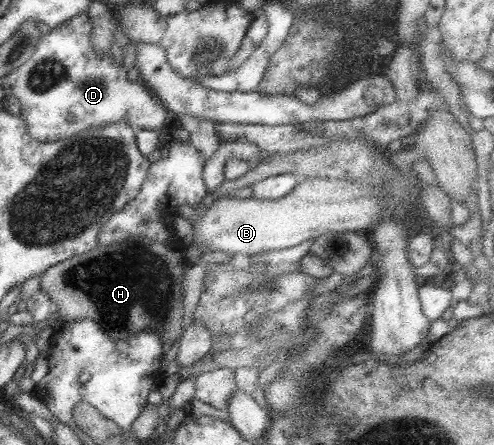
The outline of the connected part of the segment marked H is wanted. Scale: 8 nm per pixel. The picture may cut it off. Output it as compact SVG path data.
M132 236L132 238L128 238L126 240L120 241L120 243L109 244L108 246L98 246L90 249L88 252L85 252L81 255L74 255L70 257L70 259L66 259L61 263L56 263L56 265L52 265L52 267L48 267L46 272L43 272L39 277L39 285L38 289L42 290L48 298L50 298L51 302L56 306L57 313L59 313L59 317L64 322L79 320L79 319L91 319L94 323L96 323L96 329L98 333L106 335L108 337L108 341L112 340L122 340L124 338L130 337L130 335L135 334L140 330L154 330L160 338L161 346L163 349L163 353L166 353L168 349L170 349L170 345L172 343L176 343L179 339L179 335L181 334L182 328L182 298L183 293L181 289L181 284L179 283L179 277L182 275L182 265L180 261L181 255L170 252L168 249L164 248L163 244L154 243L152 240L148 240L148 238L144 238L143 236Z

